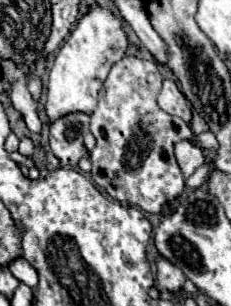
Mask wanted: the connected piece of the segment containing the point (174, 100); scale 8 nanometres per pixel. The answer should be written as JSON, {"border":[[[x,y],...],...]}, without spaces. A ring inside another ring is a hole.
{"border":[[[164,80],[162,92],[158,96],[158,104],[160,104],[160,108],[164,112],[180,116],[188,126],[192,124],[192,106],[186,100],[186,96],[178,90],[178,86],[176,86],[174,80]]]}

